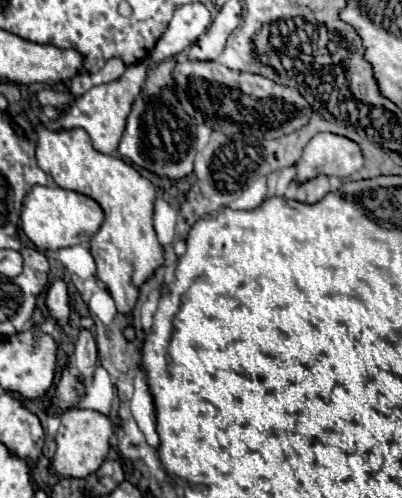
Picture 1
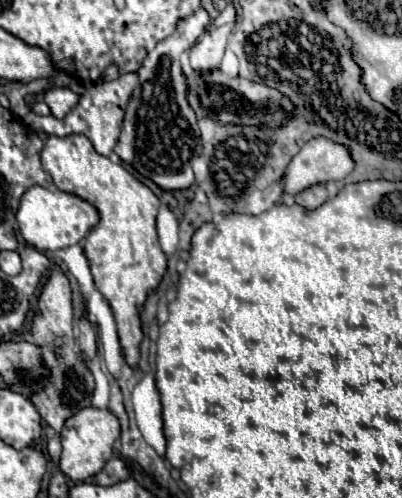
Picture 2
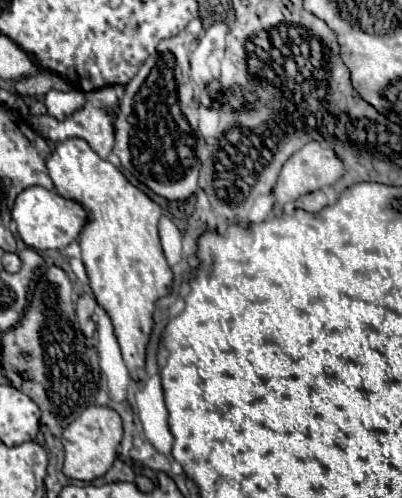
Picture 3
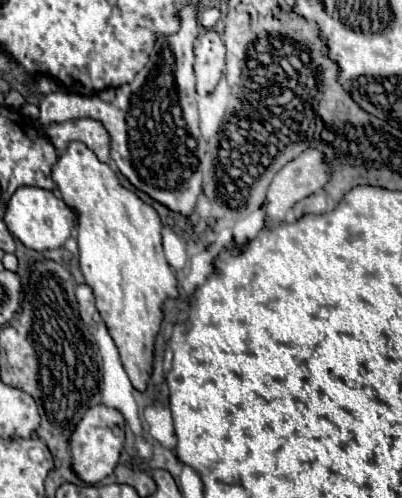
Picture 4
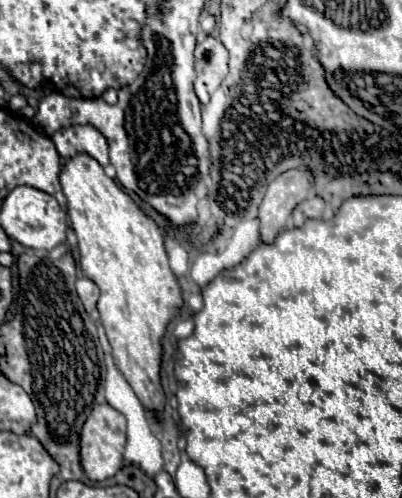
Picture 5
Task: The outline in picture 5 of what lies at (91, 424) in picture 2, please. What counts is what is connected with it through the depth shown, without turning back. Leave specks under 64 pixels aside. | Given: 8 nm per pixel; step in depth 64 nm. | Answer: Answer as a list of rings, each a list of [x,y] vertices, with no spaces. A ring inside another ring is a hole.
[[[110,404],[96,406],[92,414],[88,416],[84,428],[82,428],[82,444],[80,444],[80,458],[84,464],[84,472],[90,480],[102,482],[106,478],[112,478],[124,460],[124,448],[126,448],[126,420],[124,414],[112,408]]]

